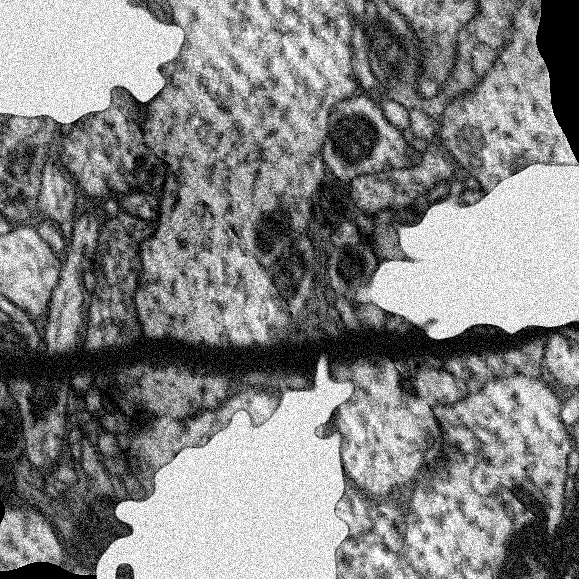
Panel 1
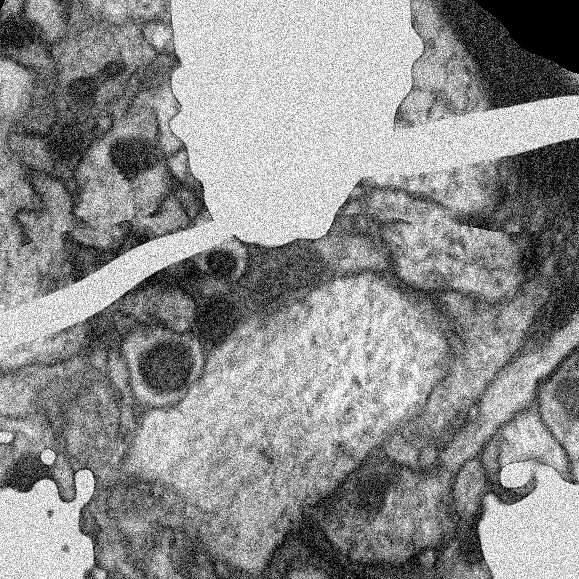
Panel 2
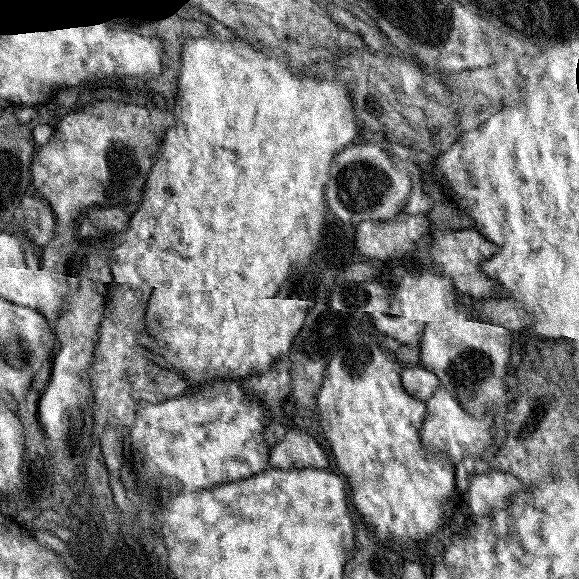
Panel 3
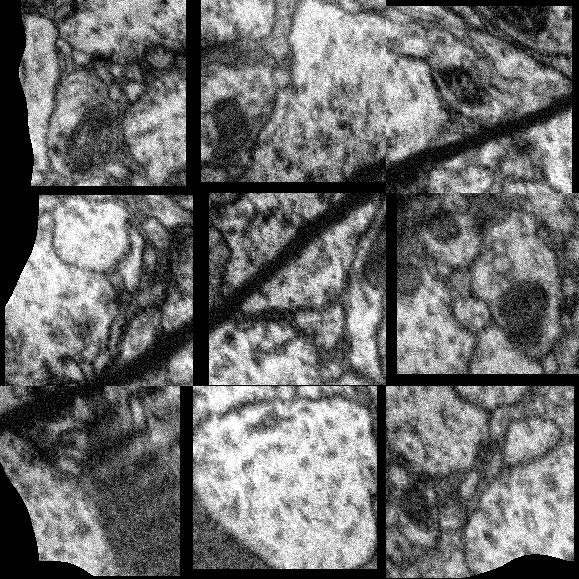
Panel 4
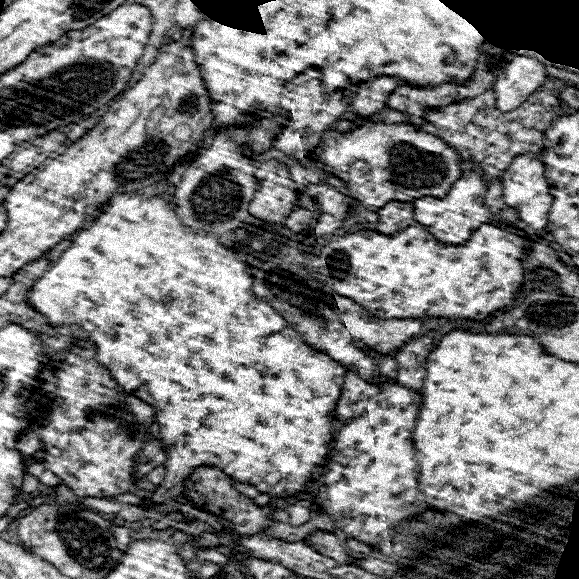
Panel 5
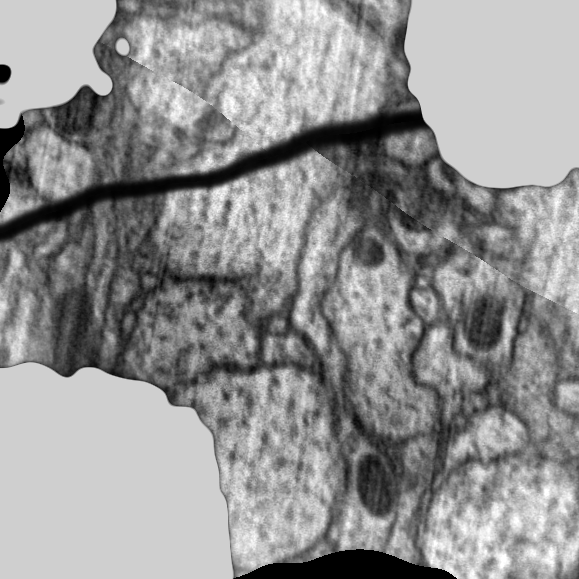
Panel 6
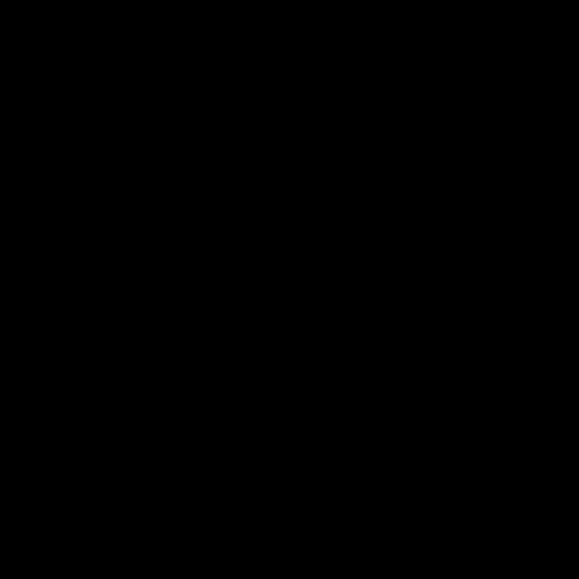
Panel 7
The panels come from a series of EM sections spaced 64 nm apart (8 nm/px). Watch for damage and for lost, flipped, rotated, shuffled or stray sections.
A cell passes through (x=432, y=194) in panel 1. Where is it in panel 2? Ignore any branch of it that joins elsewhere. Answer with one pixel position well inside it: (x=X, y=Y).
(x=81, y=256)

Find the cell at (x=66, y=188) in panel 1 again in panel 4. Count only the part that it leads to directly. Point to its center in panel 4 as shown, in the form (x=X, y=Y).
(x=351, y=158)

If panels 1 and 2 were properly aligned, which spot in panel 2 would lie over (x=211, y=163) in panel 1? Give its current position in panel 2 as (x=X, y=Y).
(x=305, y=414)

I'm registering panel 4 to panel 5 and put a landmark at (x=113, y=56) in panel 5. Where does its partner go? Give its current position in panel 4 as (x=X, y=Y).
(x=554, y=25)

